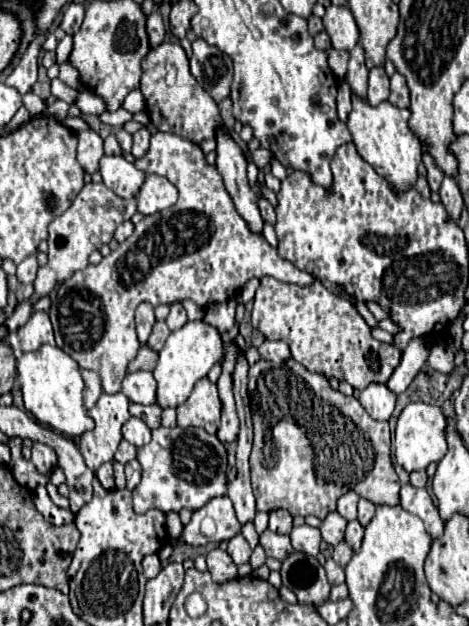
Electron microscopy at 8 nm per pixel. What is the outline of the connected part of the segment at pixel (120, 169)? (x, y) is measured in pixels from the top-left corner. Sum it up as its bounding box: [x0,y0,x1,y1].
[101,156,145,198]

